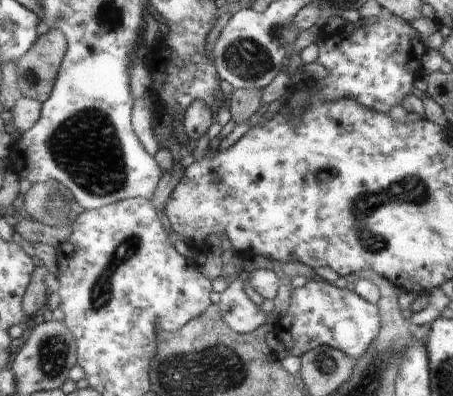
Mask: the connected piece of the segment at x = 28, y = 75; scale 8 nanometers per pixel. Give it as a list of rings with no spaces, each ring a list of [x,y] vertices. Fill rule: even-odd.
[[[50,28],[40,34],[34,45],[16,63],[20,93],[30,99],[46,101],[67,50],[67,41],[60,29]]]

